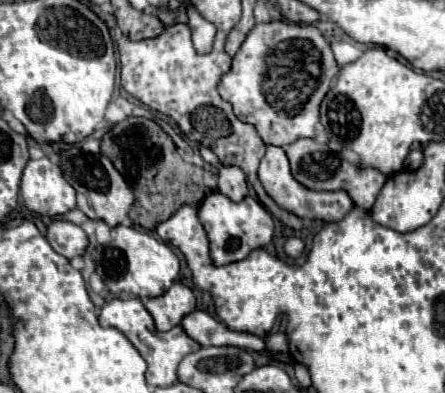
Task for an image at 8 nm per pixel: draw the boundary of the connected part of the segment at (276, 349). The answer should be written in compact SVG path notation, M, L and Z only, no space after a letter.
M285 333L267 335L267 337L265 337L265 349L267 349L269 353L289 353L287 335L285 335Z

